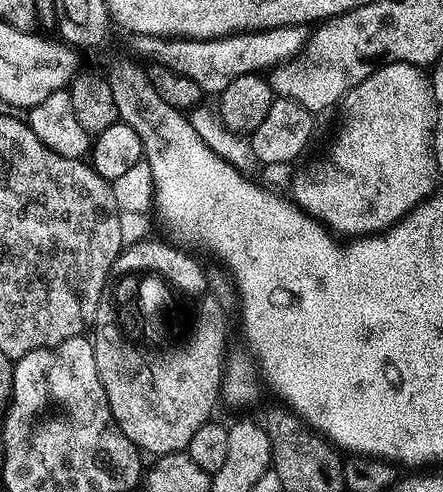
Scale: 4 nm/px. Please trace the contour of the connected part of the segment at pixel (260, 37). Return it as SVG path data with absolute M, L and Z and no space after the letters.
M292 24L278 28L264 28L261 32L234 32L232 36L220 36L214 40L188 40L183 36L151 36L144 41L149 60L167 66L191 82L199 82L202 93L219 94L248 72L264 73L286 60L294 60L305 48L311 32L306 25Z

